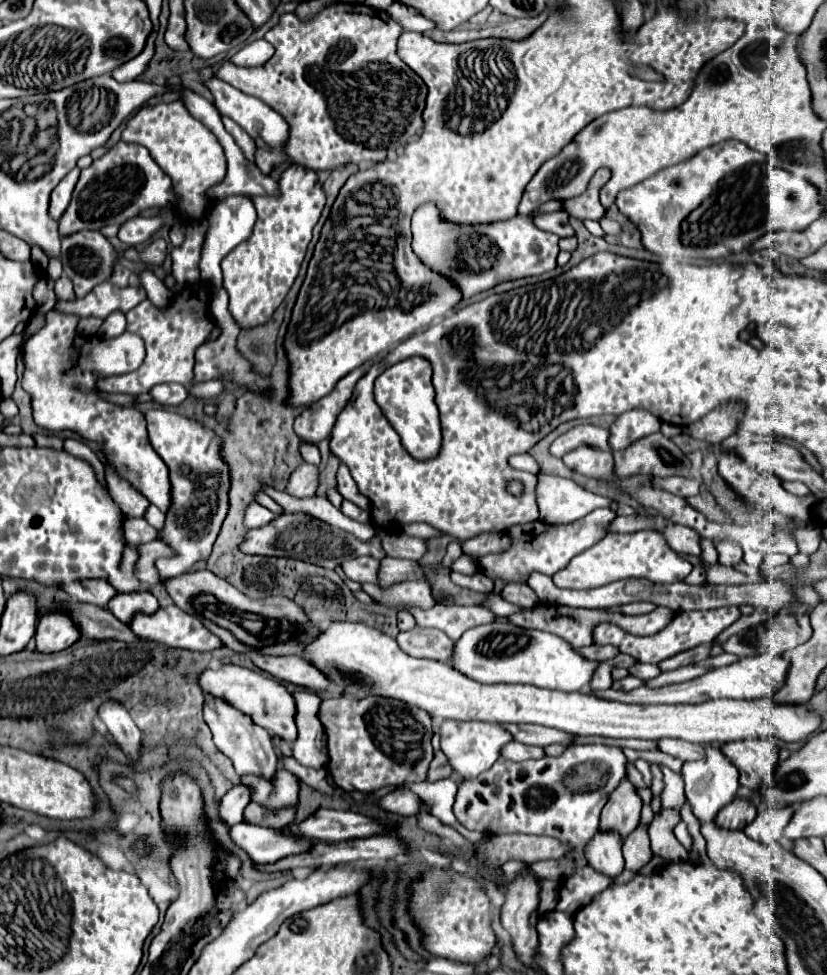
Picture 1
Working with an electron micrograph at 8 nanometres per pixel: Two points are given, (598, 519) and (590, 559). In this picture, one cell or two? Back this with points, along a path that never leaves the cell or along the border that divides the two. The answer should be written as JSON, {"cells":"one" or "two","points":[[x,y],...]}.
{"cells":"two","points":[[552,577],[557,572],[563,570],[563,568],[566,568],[567,564],[575,556],[592,548],[609,534]]}

